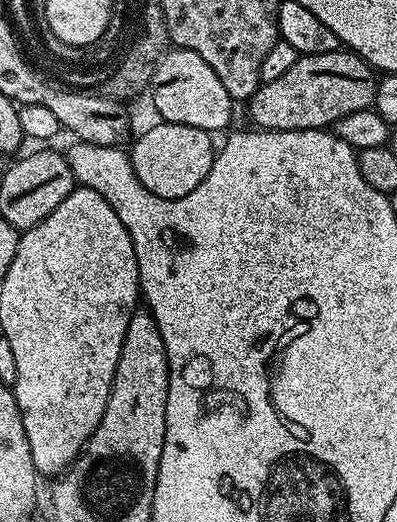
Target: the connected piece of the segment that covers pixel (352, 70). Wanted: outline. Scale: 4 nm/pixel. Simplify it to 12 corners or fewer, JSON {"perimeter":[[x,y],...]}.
{"perimeter":[[356,52],[300,56],[252,94],[256,129],[330,129],[375,103]]}

